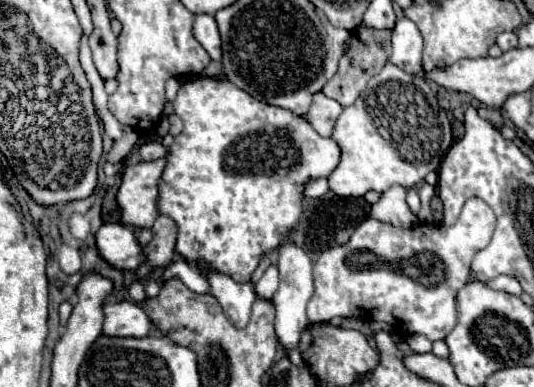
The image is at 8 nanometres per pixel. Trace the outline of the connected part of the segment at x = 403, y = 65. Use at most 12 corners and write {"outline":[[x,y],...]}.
{"outline":[[398,19],[390,63],[408,73],[422,69],[422,37],[416,23]]}

